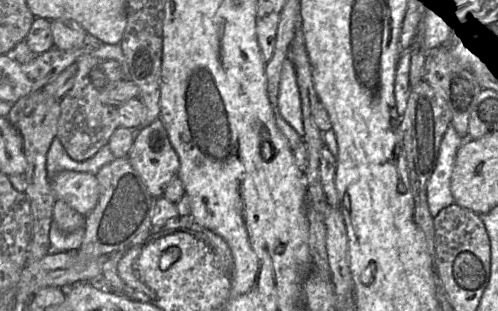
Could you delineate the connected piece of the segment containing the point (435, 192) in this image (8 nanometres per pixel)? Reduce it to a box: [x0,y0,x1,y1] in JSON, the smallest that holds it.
[426,124,464,218]

